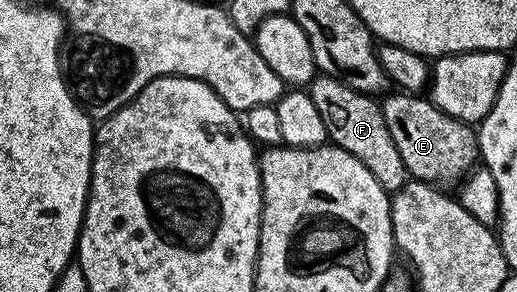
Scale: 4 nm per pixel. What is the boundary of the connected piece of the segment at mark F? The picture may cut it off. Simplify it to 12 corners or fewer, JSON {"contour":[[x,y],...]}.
{"contour":[[335,77],[309,92],[330,144],[388,195],[409,180],[374,96]]}

